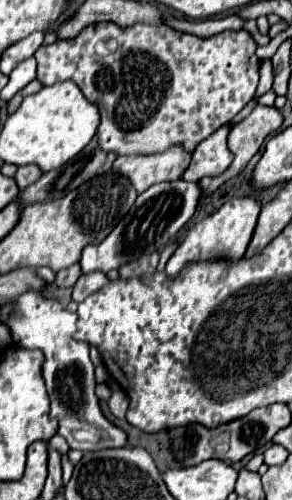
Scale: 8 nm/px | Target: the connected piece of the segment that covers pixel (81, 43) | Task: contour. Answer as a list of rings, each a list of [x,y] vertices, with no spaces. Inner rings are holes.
[[[98,23],[86,27],[76,39],[56,41],[52,45],[42,45],[36,51],[38,61],[38,81],[54,85],[58,81],[72,79],[84,97],[98,107],[100,127],[98,139],[104,151],[114,151],[118,155],[140,155],[140,153],[160,153],[176,143],[184,145],[186,151],[194,151],[200,141],[228,123],[244,105],[254,97],[260,77],[260,59],[254,55],[256,43],[244,31],[222,31],[214,37],[200,39],[190,33],[180,33],[166,25],[137,23],[122,28],[114,23]],[[100,41],[114,41],[116,49],[110,55],[98,55],[96,45]]]

